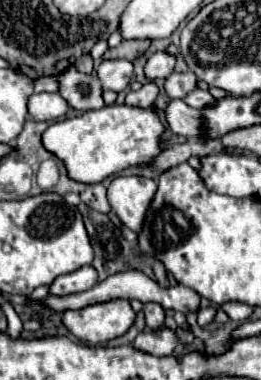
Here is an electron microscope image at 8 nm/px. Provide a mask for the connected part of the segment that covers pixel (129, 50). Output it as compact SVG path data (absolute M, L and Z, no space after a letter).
M133 39L133 41L121 41L115 49L107 49L103 59L129 59L135 61L149 49L149 39Z

